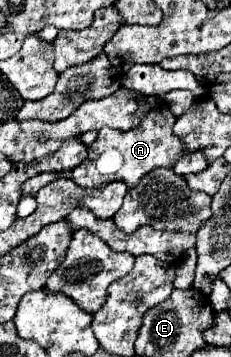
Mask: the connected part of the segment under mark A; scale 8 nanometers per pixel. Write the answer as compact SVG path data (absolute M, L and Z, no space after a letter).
M158 106L156 110L148 112L148 118L144 118L144 122L140 122L140 126L136 126L134 130L120 132L112 128L102 128L98 132L98 138L88 146L86 160L72 170L72 180L82 188L96 188L98 184L108 184L116 180L132 188L148 172L156 168L172 168L184 154L184 142L172 132L174 120L176 116L166 106Z

